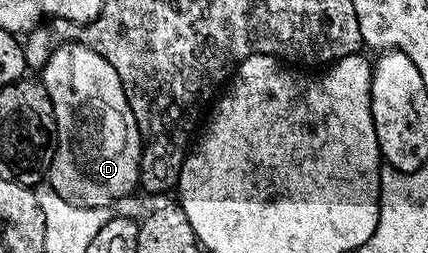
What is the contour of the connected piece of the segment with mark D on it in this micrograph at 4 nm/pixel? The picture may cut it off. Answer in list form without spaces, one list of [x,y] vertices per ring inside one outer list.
[[[67,43],[59,49],[55,48],[51,52],[46,61],[46,65],[40,70],[40,80],[44,88],[48,91],[50,101],[54,104],[54,132],[56,134],[56,144],[54,147],[54,162],[50,165],[48,174],[49,188],[55,189],[64,199],[75,202],[80,205],[88,205],[91,207],[110,207],[113,201],[118,201],[121,197],[126,197],[135,188],[139,188],[140,182],[140,163],[142,162],[142,146],[144,144],[144,134],[138,128],[138,121],[134,118],[132,107],[128,103],[128,99],[124,95],[124,87],[120,83],[120,75],[116,75],[116,67],[112,67],[112,63],[108,63],[108,59],[104,59],[90,50],[87,46],[77,43]]]

